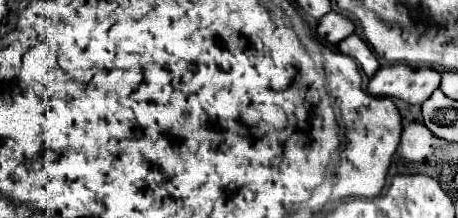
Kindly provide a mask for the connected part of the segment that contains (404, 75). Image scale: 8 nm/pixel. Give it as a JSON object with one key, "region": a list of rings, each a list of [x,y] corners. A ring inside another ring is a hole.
{"region":[[[394,63],[392,67],[380,67],[372,75],[368,81],[368,93],[374,97],[392,97],[420,105],[438,89],[438,81],[440,73],[434,69],[414,69],[410,65]]]}

